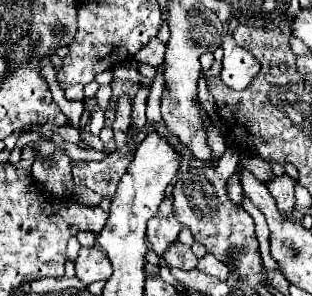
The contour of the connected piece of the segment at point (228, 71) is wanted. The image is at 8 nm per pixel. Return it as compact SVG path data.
M228 35L222 41L222 49L224 49L224 59L222 59L220 79L236 91L246 89L252 83L254 75L260 71L258 59L246 49L238 47L232 35Z

